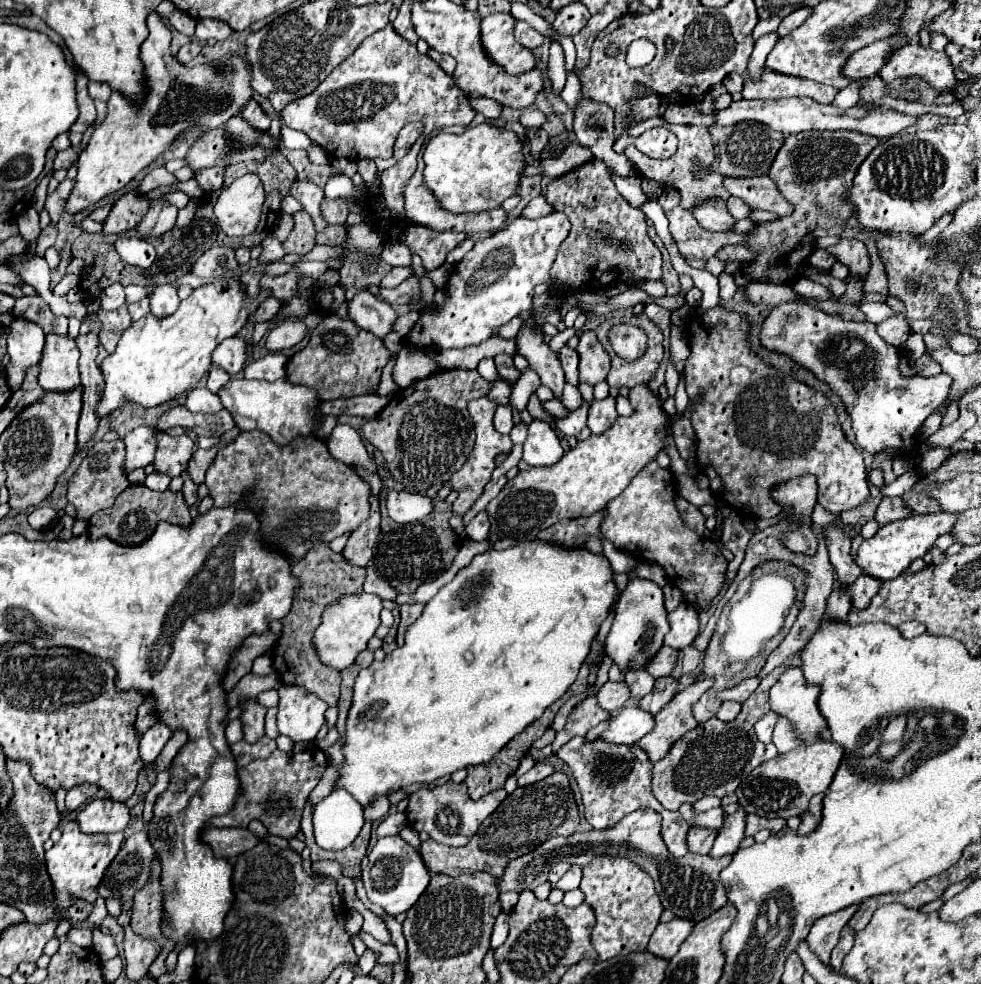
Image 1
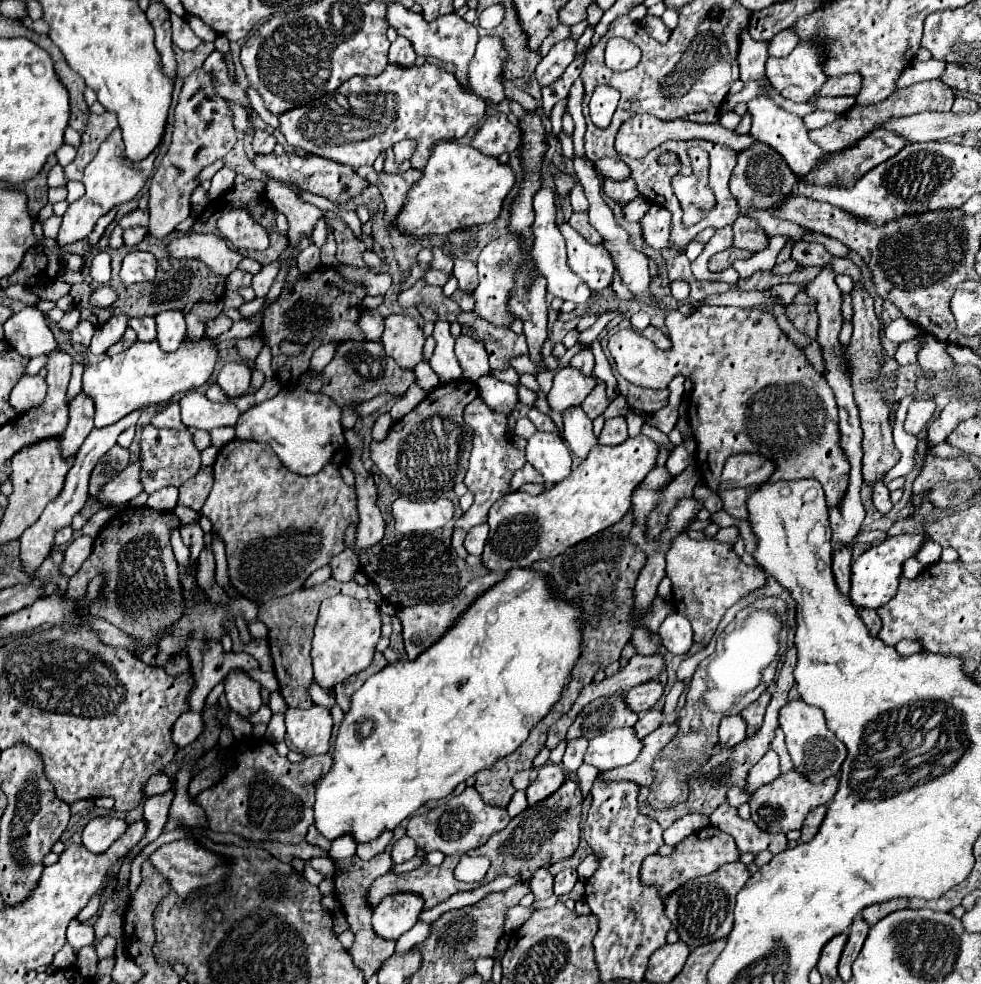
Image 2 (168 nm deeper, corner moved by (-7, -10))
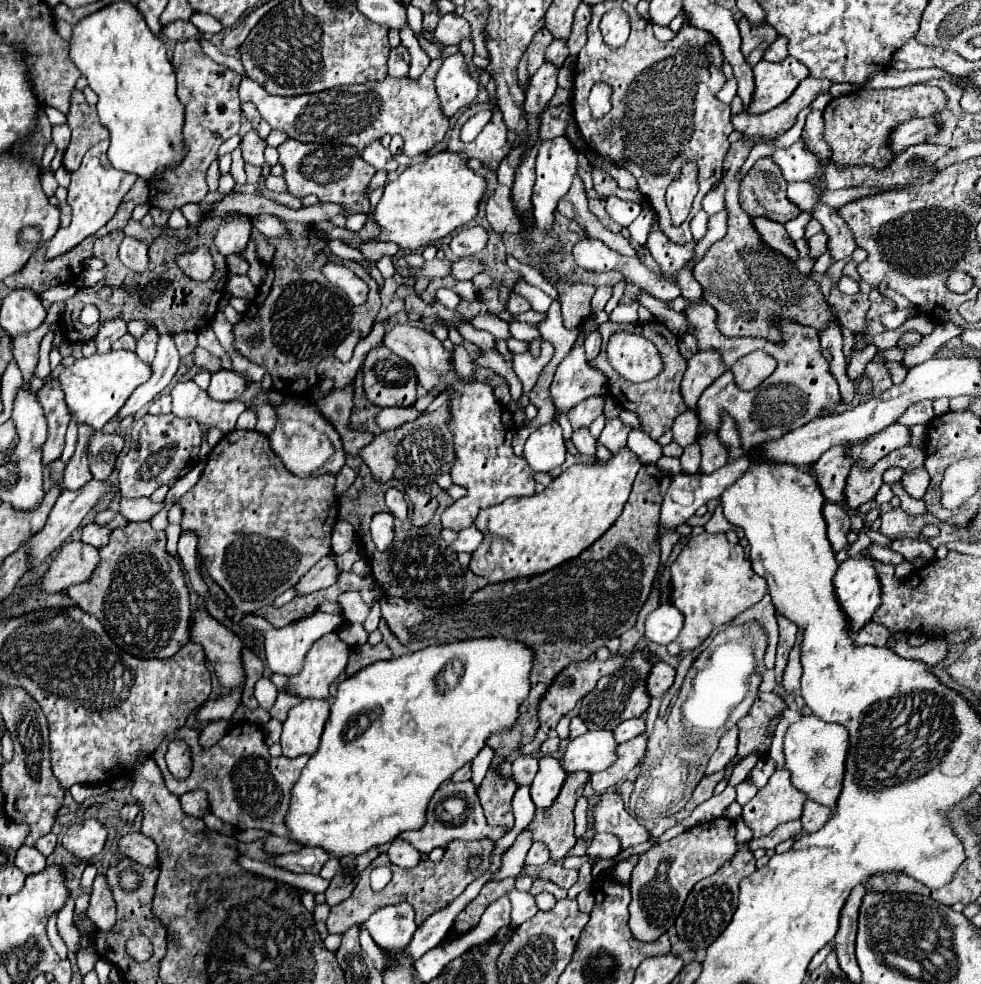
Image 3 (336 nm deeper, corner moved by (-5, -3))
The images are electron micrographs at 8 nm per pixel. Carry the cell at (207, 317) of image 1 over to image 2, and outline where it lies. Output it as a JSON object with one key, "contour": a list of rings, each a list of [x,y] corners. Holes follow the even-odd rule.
{"contour":[[[205,334],[199,340],[185,338],[175,352],[161,350],[157,340],[137,340],[129,350],[87,366],[83,372],[83,392],[95,400],[95,428],[115,424],[135,410],[165,404],[175,394],[201,388],[213,374],[217,358],[219,348],[215,338]]]}

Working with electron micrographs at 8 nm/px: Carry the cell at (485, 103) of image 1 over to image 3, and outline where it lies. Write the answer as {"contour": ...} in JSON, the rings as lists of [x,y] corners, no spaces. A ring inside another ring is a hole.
{"contour":[[[471,103],[457,119],[453,131],[451,131],[451,137],[449,137],[449,145],[447,145],[447,151],[455,151],[455,153],[461,153],[463,157],[471,159],[479,159],[483,167],[487,167],[489,171],[497,171],[501,159],[509,153],[511,149],[511,143],[507,141],[507,125],[503,121],[503,113],[493,105],[493,103]],[[481,109],[489,109],[493,113],[491,121],[485,125],[485,129],[477,135],[475,141],[471,143],[463,143],[459,139],[459,131],[463,127],[463,123],[473,117],[475,113],[479,113]]]}

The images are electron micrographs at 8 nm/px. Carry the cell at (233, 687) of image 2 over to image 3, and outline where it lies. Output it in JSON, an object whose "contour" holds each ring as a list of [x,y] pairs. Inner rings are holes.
{"contour":[[[205,609],[193,611],[189,639],[203,647],[207,659],[215,667],[217,679],[225,689],[245,681],[241,665],[241,639],[237,639],[225,625],[215,621]]]}

